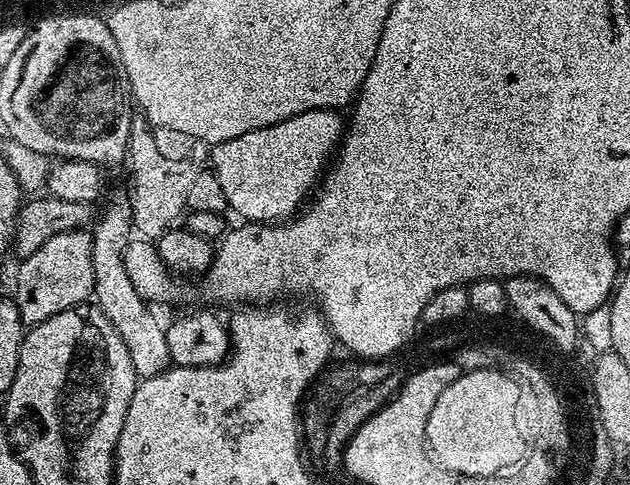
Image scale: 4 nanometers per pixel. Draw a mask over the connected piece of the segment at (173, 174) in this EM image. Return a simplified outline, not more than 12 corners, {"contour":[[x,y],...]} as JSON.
{"contour":[[134,117],[132,225],[148,241],[186,211],[189,168],[167,164]]}

